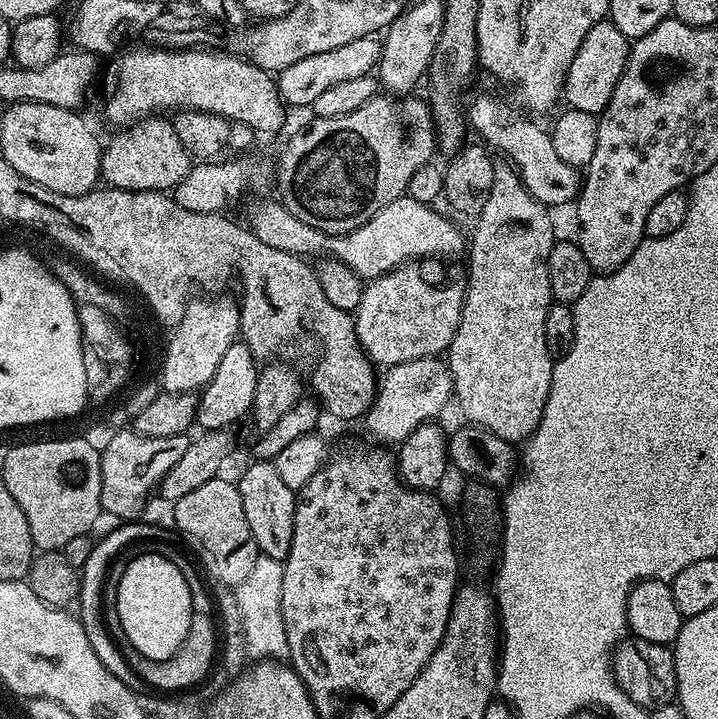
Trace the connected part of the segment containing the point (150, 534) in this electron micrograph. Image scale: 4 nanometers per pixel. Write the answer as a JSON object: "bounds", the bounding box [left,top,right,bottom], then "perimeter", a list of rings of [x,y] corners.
{"bounds":[78,522,156,694],"perimeter":[[[124,522],[113,532],[105,534],[101,540],[97,539],[93,543],[90,550],[90,558],[86,558],[83,569],[80,572],[80,594],[78,597],[78,605],[80,604],[80,612],[78,611],[78,619],[80,625],[86,630],[86,638],[90,638],[90,650],[94,650],[94,654],[98,654],[102,666],[106,666],[106,670],[110,670],[110,674],[114,674],[114,678],[118,678],[118,682],[122,682],[122,686],[126,686],[130,691],[137,694],[144,694],[149,691],[146,681],[139,676],[135,667],[130,662],[126,662],[126,658],[120,653],[120,645],[115,644],[110,638],[110,634],[104,625],[105,613],[100,613],[100,591],[104,588],[104,575],[108,572],[108,563],[123,550],[127,544],[132,544],[135,540],[152,540],[156,536],[156,528],[152,524],[140,524],[141,522]]]}

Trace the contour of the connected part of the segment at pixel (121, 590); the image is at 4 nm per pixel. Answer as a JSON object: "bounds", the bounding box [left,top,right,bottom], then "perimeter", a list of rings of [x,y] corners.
{"bounds":[114,552,194,660],"perimeter":[[[144,552],[136,556],[124,568],[120,581],[116,584],[116,608],[114,615],[124,631],[125,641],[136,651],[137,657],[145,660],[168,660],[182,646],[186,638],[186,630],[190,630],[190,622],[194,611],[194,601],[190,586],[186,586],[186,578],[182,578],[182,570],[175,559],[167,560],[152,552]]]}

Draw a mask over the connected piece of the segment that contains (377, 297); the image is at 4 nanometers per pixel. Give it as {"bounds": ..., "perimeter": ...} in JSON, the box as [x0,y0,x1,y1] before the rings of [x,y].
{"bounds":[354,258,468,366],"perimeter":[[[413,258],[397,268],[391,268],[385,276],[369,279],[365,283],[362,302],[356,308],[354,319],[358,342],[373,365],[391,366],[447,353],[462,318],[464,292],[468,289],[465,269],[448,263],[452,262],[440,258]]]}

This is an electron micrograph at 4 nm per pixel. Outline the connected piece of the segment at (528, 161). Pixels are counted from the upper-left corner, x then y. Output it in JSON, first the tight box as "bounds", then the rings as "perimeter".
{"bounds":[466,96,581,206],"perimeter":[[[480,96],[470,104],[466,120],[471,131],[473,128],[485,145],[493,149],[501,148],[509,156],[505,157],[514,165],[520,179],[524,181],[524,188],[530,190],[530,194],[538,203],[545,206],[568,203],[571,205],[579,197],[581,173],[562,162],[558,154],[554,154],[552,134],[545,125],[543,128],[532,120],[515,120],[514,117],[507,116],[506,113],[500,112],[500,104],[492,96]]]}

